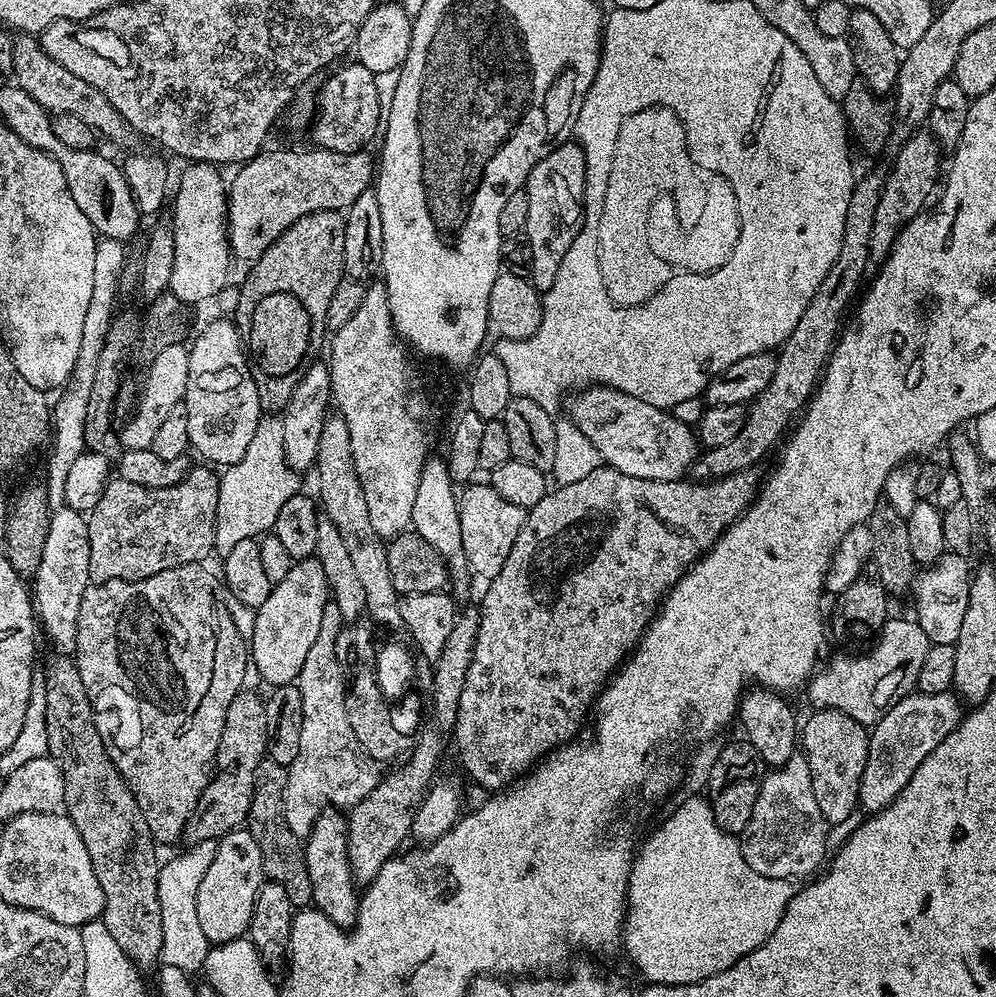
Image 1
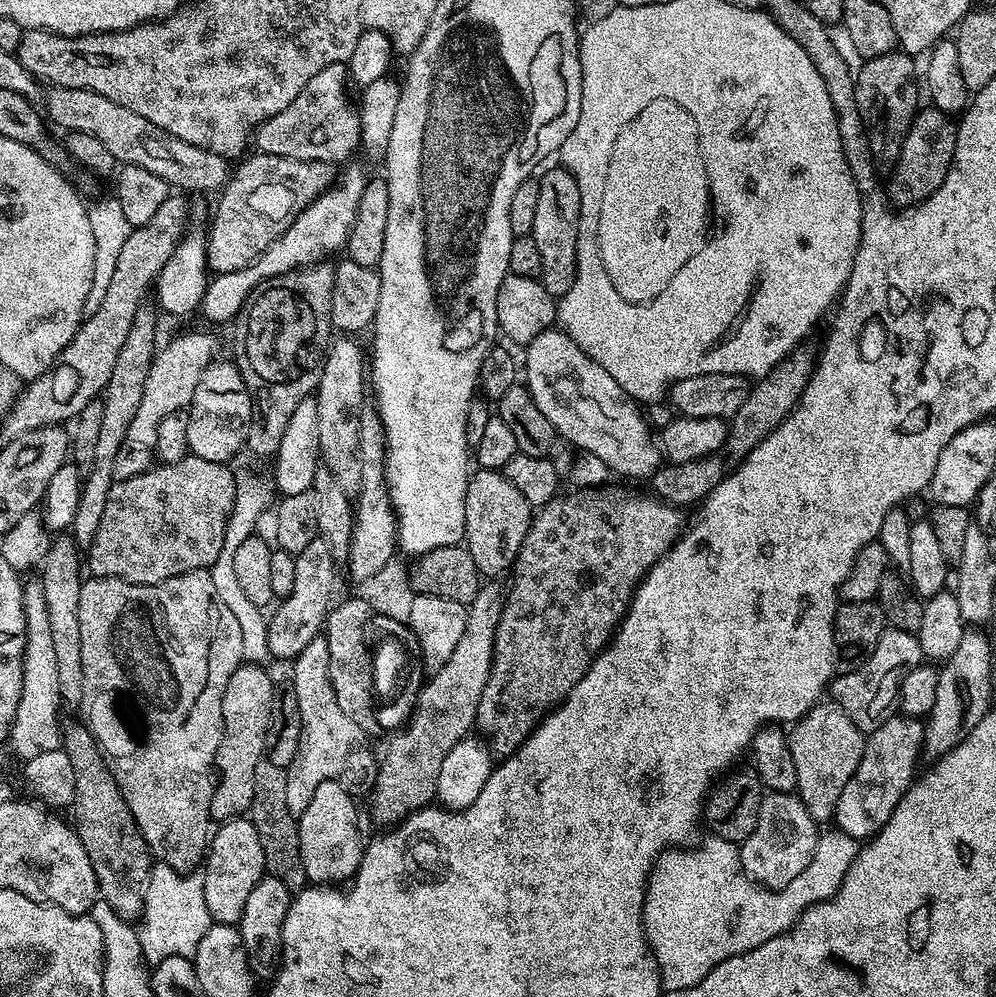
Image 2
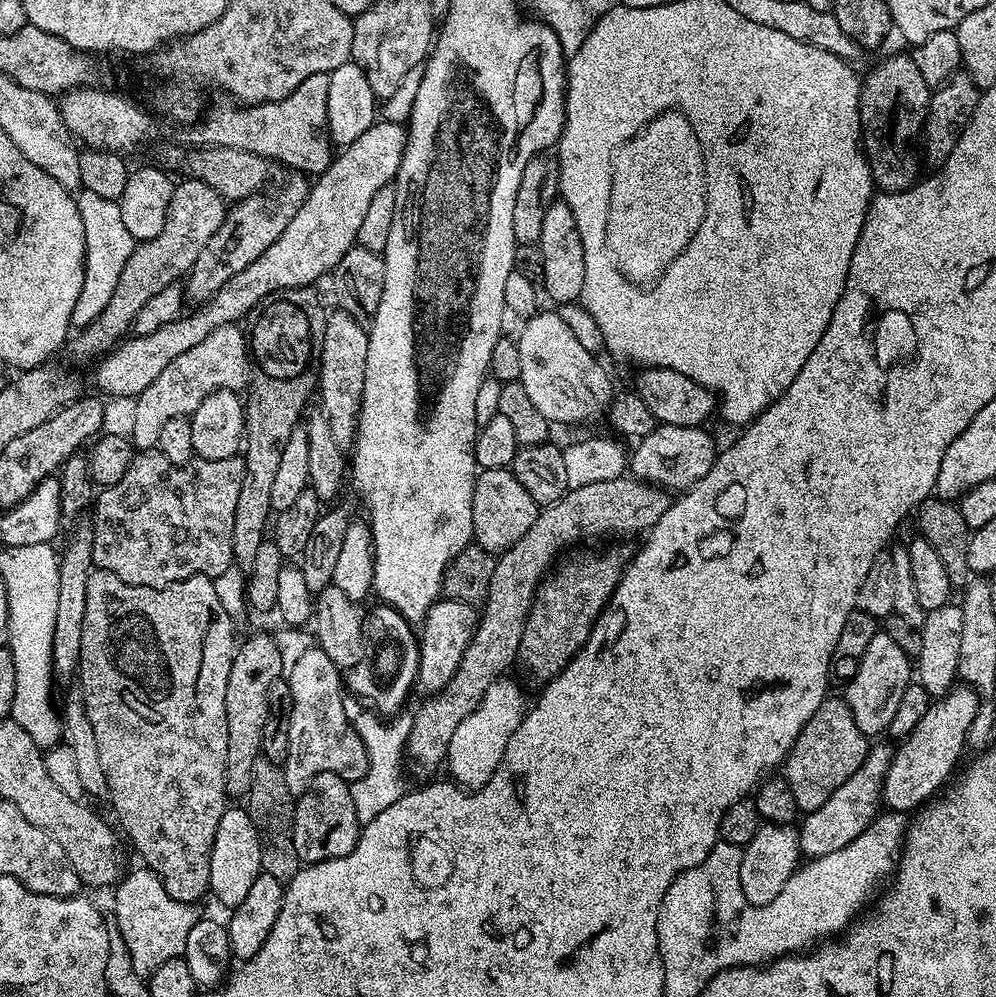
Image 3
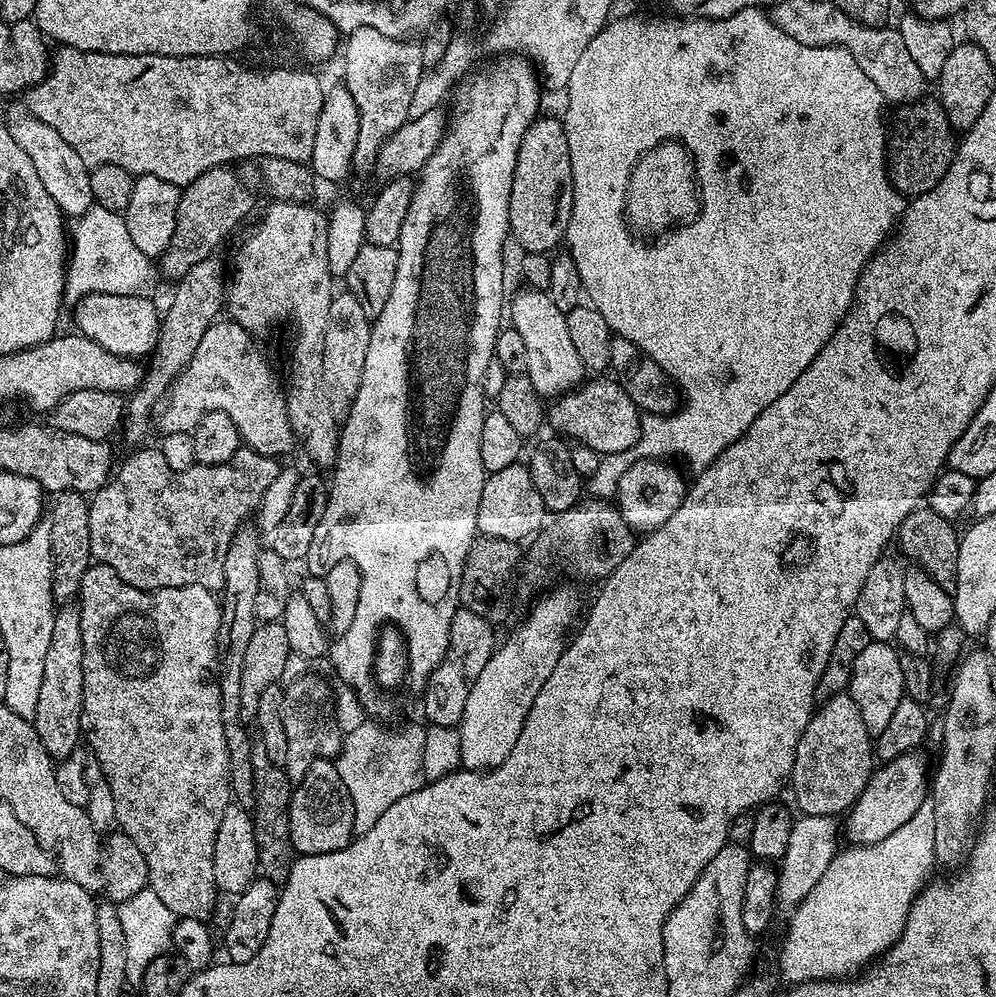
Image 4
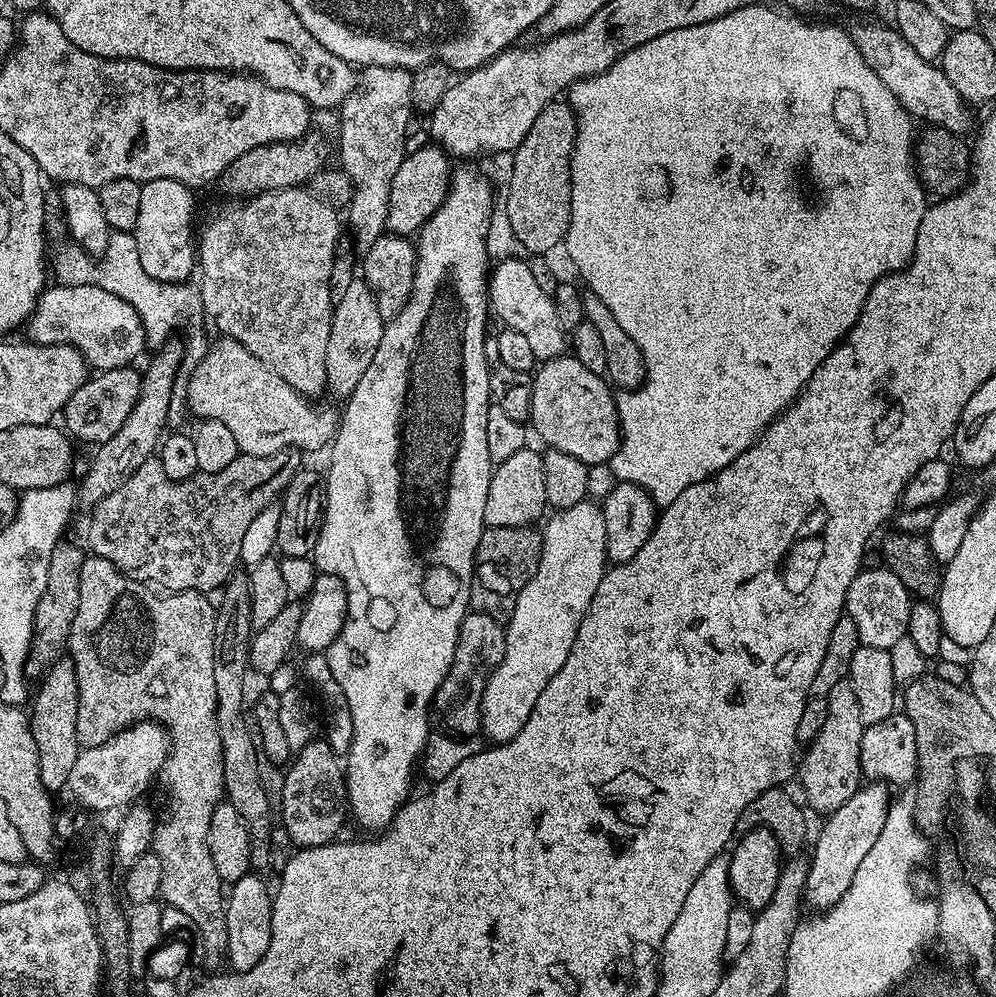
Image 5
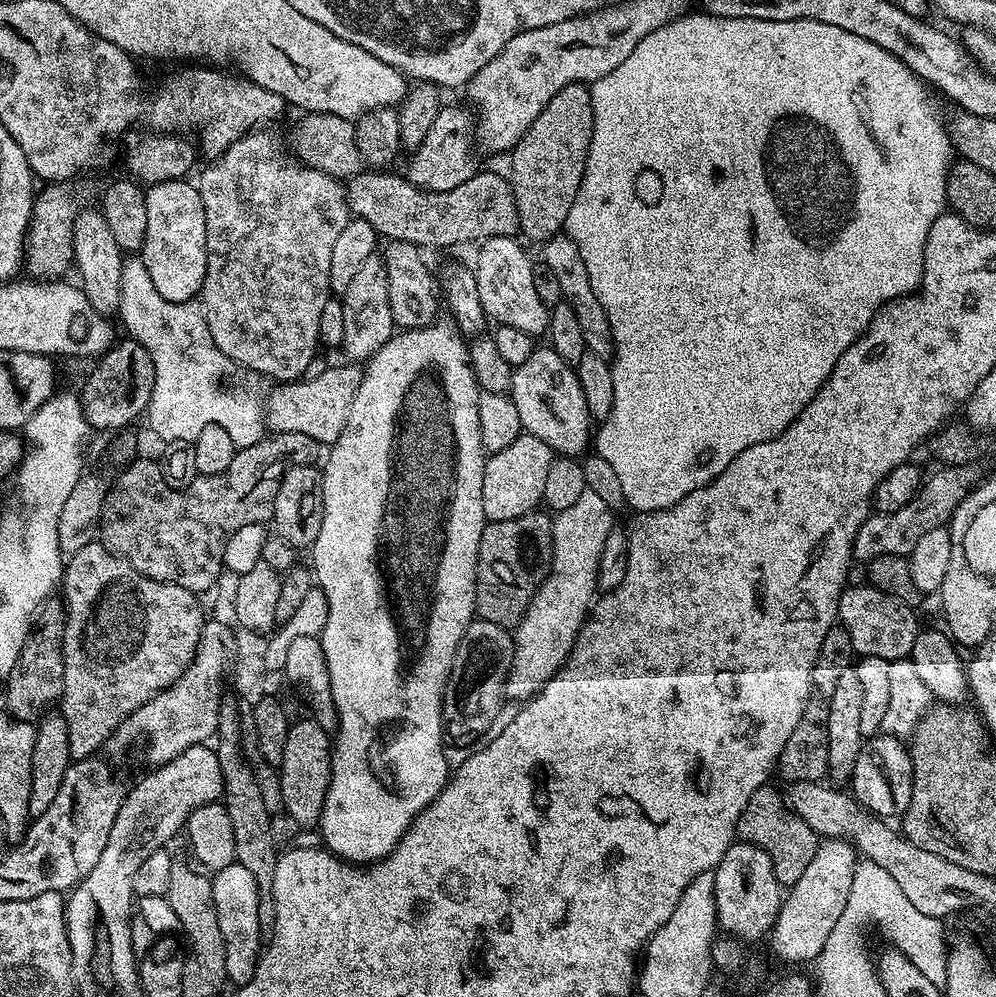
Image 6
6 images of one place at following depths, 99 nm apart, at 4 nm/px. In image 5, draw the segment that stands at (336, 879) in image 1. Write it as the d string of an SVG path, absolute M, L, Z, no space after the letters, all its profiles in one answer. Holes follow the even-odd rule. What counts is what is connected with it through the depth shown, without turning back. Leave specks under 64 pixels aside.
M317 738L302 746L291 757L284 772L284 785L278 801L284 819L283 835L297 849L317 848L333 843L344 828L344 816L349 815L348 785L341 757L330 747L327 739Z

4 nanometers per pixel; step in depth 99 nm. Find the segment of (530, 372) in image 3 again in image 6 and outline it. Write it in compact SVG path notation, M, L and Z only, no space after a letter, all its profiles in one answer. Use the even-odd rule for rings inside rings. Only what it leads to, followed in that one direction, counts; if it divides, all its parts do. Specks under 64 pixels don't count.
M491 236L479 245L480 253L476 256L474 271L478 282L478 298L482 298L482 306L489 321L506 326L514 326L517 330L526 330L533 338L547 333L548 314L550 309L538 298L534 291L534 274L532 273L533 257L524 253L519 239L510 236Z

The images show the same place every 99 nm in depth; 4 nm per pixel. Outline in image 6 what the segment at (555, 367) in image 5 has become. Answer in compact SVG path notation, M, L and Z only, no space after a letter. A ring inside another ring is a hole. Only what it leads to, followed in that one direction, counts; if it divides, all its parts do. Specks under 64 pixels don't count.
M537 346L526 362L512 369L510 395L518 406L524 432L542 438L553 453L580 458L589 451L594 440L594 419L587 409L586 396L573 365L566 363L550 346Z

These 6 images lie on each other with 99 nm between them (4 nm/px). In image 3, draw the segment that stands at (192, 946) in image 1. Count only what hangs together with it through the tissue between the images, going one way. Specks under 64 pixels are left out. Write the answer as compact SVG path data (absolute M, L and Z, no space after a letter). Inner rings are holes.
M139 867L129 875L127 873L115 889L114 926L122 934L135 973L146 980L154 969L168 962L170 958L183 956L186 937L194 922L200 919L200 914L196 912L195 905L170 899L161 879L152 868Z

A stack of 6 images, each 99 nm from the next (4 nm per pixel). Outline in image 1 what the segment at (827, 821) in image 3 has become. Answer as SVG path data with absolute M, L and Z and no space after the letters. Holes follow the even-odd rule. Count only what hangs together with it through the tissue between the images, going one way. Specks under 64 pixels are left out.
M919 690L903 696L879 722L871 725L868 738L866 770L860 783L861 809L871 814L881 812L914 778L914 770L926 762L926 754L934 750L953 732L962 719L962 701L951 691L926 694Z

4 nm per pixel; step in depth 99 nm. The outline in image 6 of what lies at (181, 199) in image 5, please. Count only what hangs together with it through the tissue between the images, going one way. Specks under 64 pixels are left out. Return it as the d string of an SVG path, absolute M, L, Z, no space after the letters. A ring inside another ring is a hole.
M187 179L167 180L151 185L145 191L146 198L146 238L140 247L139 259L146 266L146 274L154 281L158 294L166 302L186 302L199 297L206 278L206 210L202 206L200 189L195 183L188 184Z

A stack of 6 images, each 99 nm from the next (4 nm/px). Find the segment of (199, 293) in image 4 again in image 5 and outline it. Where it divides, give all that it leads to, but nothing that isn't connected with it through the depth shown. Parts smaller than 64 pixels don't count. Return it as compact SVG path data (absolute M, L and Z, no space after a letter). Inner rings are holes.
M169 338L159 345L156 357L148 364L148 369L143 369L140 377L140 393L138 402L134 402L134 410L130 410L130 418L122 422L118 434L110 438L105 444L99 445L92 456L92 461L88 464L88 469L84 472L80 484L75 489L76 499L82 505L94 506L106 498L106 494L114 494L122 482L126 482L128 475L142 462L153 459L158 445L165 435L166 427L169 423L168 411L170 402L174 395L172 387L176 384L176 375L180 372L180 364L185 363L184 346L179 339Z

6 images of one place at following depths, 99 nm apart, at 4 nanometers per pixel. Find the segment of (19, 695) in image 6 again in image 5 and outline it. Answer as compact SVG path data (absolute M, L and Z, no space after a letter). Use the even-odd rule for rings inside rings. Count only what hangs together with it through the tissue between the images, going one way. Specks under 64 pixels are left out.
M60 542L53 550L50 568L47 571L46 588L42 591L38 606L34 610L32 641L28 661L24 663L24 671L29 677L42 677L55 660L65 655L74 614L78 614L78 590L82 578L82 562L86 555L85 549L81 548L76 544Z

